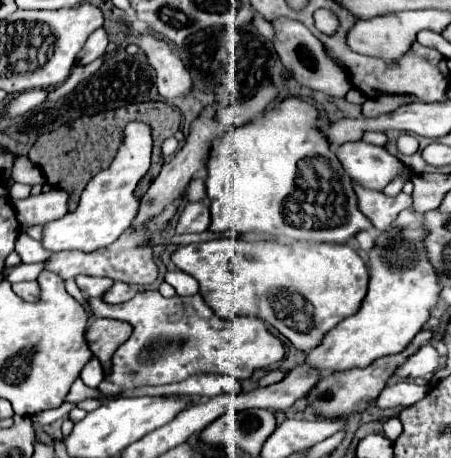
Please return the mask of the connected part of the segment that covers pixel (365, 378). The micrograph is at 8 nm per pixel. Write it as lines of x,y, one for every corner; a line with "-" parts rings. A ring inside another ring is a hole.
422,329
418,333
418,337
414,337
414,341
410,341
410,345
394,355
394,357
380,357
378,361
370,363
368,367
362,367
362,369
346,369
342,373
330,373
326,377
320,379
320,383
308,393
308,401
310,405
314,407
314,411
320,415
320,417
326,417
326,419
338,419
338,417
346,417
346,415
352,415
352,413
358,413
358,411
364,411
380,393
382,389
386,387
386,381
394,375
394,369
398,369
398,365
402,361
406,361
406,357
410,357
414,351
418,351
424,343
428,343
432,337
434,337
434,329

